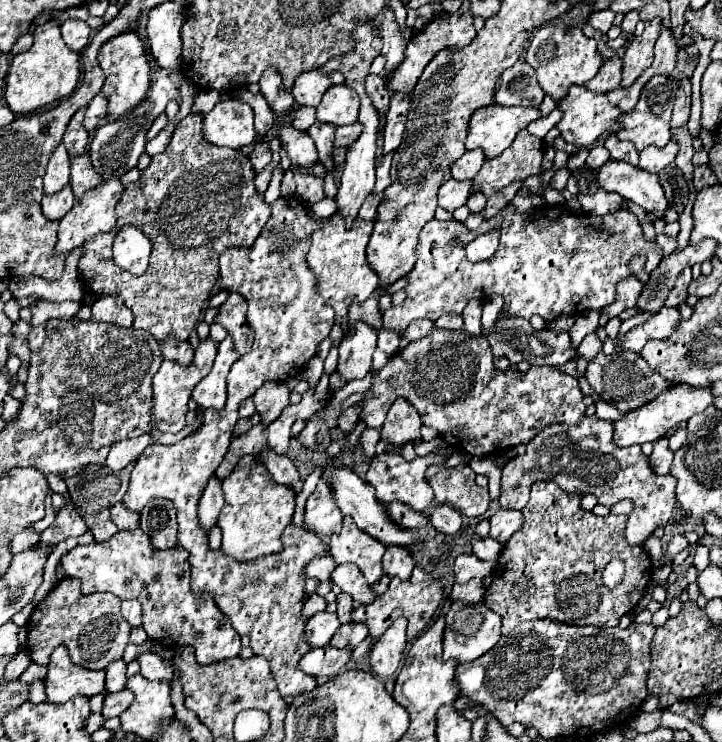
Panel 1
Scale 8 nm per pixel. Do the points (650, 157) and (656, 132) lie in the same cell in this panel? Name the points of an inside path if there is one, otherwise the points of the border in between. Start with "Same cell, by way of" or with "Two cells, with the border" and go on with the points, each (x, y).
Two cells, with the border (639, 153), (641, 153), (645, 148), (648, 148), (649, 146), (664, 148), (673, 139)

